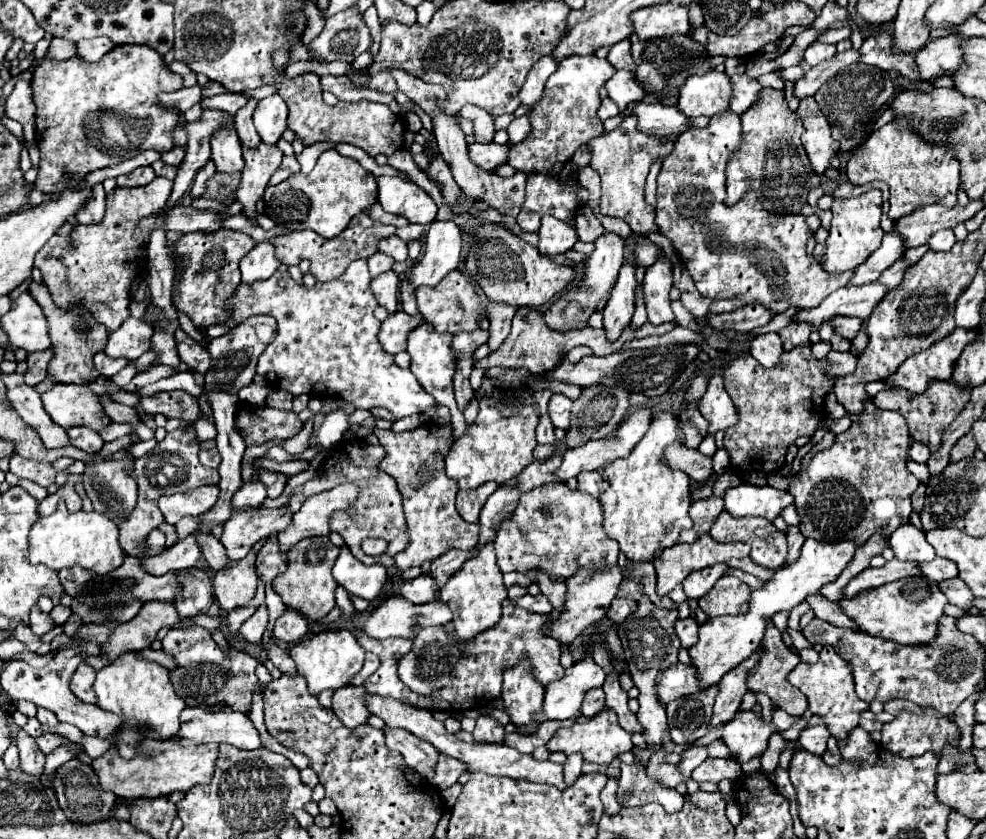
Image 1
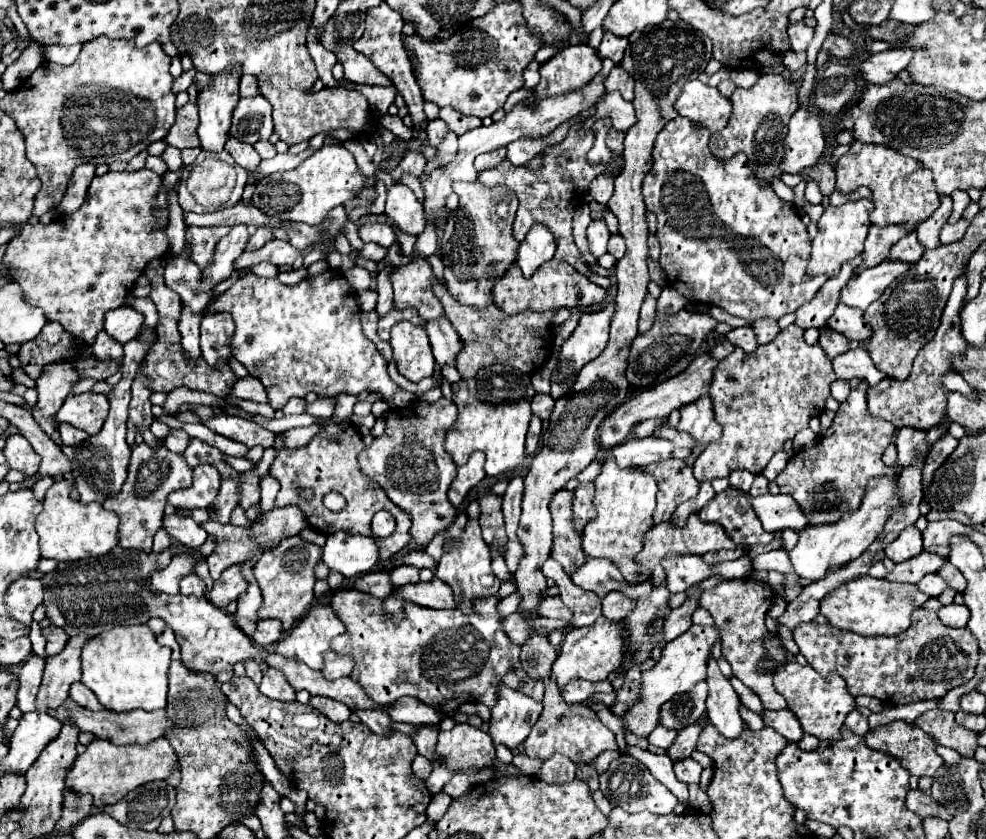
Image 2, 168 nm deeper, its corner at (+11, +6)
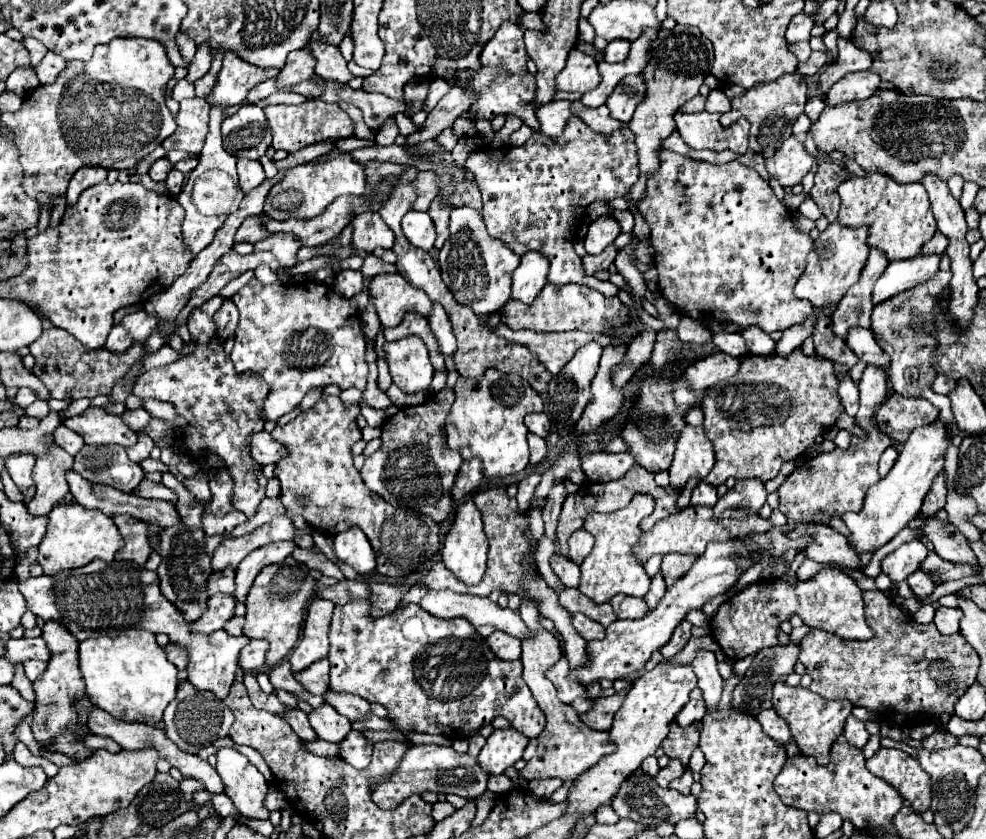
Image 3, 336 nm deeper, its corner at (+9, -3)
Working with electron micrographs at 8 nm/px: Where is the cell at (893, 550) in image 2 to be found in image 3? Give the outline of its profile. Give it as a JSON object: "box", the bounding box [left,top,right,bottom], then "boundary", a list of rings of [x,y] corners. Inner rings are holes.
{"box":[882,540,928,582],"boundary":[[[912,540],[908,544],[902,544],[898,550],[890,552],[882,560],[882,572],[888,574],[894,582],[906,580],[912,572],[918,570],[920,562],[926,558],[928,550],[920,540]]]}

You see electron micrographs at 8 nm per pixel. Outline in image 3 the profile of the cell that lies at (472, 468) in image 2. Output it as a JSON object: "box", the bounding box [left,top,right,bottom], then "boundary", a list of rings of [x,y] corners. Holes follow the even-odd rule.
{"box":[452,458,484,502],"boundary":[[[472,458],[472,460],[462,462],[458,478],[456,478],[456,484],[452,488],[452,500],[458,502],[464,496],[472,494],[482,484],[482,478],[484,478],[484,474],[482,474],[482,460]]]}

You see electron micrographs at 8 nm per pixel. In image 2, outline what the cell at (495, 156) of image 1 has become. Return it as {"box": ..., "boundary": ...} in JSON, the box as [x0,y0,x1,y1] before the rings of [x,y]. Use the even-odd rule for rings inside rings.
{"box":[424,131,458,175],"boundary":[[[448,131],[442,139],[442,143],[436,147],[436,155],[432,159],[428,159],[428,167],[424,171],[424,175],[430,175],[434,169],[444,167],[446,163],[452,161],[452,155],[456,155],[456,147],[458,147],[458,135]]]}

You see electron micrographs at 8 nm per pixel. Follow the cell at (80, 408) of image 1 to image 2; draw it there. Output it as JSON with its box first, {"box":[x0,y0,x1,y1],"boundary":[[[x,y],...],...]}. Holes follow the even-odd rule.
{"box":[56,393,108,435],"boundary":[[[82,393],[82,395],[68,395],[60,411],[56,413],[58,423],[72,423],[80,427],[88,435],[96,435],[108,417],[108,397]]]}

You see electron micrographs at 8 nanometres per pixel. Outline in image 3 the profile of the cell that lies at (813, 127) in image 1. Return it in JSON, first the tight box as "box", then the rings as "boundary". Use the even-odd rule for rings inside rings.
{"box":[766,136,814,188],"boundary":[[[790,136],[782,142],[780,150],[766,160],[766,170],[786,188],[800,184],[802,176],[812,168],[812,164],[814,156],[796,136]]]}

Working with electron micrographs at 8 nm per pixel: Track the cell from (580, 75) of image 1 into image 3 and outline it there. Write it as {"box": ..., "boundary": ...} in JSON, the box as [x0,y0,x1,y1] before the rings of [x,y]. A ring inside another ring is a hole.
{"box":[556,48,600,94],"boundary":[[[574,48],[574,52],[570,52],[568,56],[564,70],[556,76],[556,90],[584,94],[596,88],[598,84],[600,84],[600,72],[596,60]]]}

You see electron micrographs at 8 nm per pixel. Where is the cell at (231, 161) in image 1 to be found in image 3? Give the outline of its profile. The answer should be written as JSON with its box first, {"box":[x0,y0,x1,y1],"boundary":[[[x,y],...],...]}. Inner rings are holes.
{"box":[206,52,279,110],"boundary":[[[226,52],[222,70],[218,74],[218,82],[206,100],[208,104],[216,104],[222,110],[226,110],[228,106],[240,104],[252,86],[268,78],[276,77],[278,73],[279,70],[276,68],[262,70],[252,64],[246,64],[232,52]]]}

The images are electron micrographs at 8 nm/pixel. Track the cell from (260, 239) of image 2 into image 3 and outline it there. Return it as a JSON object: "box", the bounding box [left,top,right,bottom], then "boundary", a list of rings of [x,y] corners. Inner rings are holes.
{"box":[254,234,300,266],"boundary":[[[272,234],[264,240],[260,240],[258,244],[254,244],[256,250],[270,250],[280,266],[294,266],[296,264],[296,252],[300,248],[300,242],[294,240],[292,234]]]}

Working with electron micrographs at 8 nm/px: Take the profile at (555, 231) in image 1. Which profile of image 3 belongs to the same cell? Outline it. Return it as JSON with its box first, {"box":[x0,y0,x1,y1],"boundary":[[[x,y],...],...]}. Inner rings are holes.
{"box":[512,252,550,304],"boundary":[[[526,252],[512,276],[512,298],[524,304],[532,304],[548,282],[548,268],[550,262],[546,256],[540,256],[540,252]]]}

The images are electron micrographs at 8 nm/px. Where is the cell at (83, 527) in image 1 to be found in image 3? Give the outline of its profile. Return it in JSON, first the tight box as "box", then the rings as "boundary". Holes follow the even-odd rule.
{"box":[38,504,124,574],"boundary":[[[58,504],[52,508],[52,512],[48,514],[48,528],[46,534],[38,546],[40,554],[38,554],[38,564],[44,568],[44,574],[56,574],[58,570],[72,570],[72,568],[80,568],[90,564],[92,560],[100,558],[106,562],[112,562],[114,554],[124,546],[124,540],[114,524],[114,520],[98,510],[88,510],[82,508],[80,504]]]}

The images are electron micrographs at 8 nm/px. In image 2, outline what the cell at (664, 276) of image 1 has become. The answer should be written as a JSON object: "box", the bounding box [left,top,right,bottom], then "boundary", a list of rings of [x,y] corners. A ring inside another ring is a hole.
{"box":[640,295,656,335],"boundary":[[[648,295],[644,299],[642,311],[640,311],[640,335],[652,327],[654,319],[656,319],[656,299],[652,295]]]}

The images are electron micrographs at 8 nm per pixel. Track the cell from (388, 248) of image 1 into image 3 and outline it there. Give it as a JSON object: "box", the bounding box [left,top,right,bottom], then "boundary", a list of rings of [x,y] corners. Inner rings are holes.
{"box":[352,212,394,252],"boundary":[[[366,212],[352,220],[354,238],[352,246],[372,252],[374,248],[392,248],[394,246],[394,232],[384,224],[384,220],[376,212]]]}

